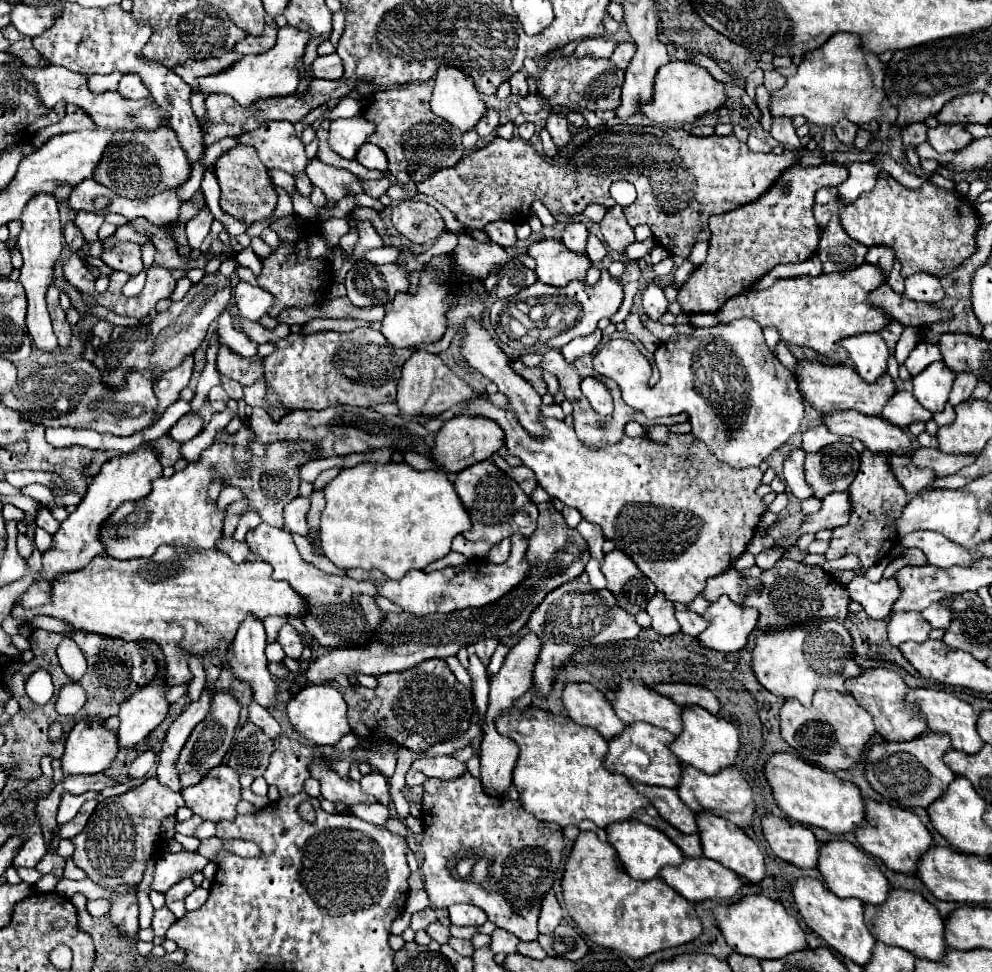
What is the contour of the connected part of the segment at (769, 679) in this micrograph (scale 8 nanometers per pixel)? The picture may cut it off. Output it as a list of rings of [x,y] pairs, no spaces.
[[[820,620],[804,628],[758,634],[752,652],[752,670],[766,690],[780,698],[796,698],[804,706],[812,702],[812,694],[818,688],[848,692],[844,686],[846,680],[864,672],[856,664],[852,636],[838,620]]]

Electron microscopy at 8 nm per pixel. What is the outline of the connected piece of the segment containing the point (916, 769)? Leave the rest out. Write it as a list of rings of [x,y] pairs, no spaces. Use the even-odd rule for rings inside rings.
[[[924,732],[924,736],[910,742],[884,742],[874,744],[866,752],[866,778],[872,788],[882,794],[890,804],[902,808],[928,808],[938,800],[956,774],[944,764],[944,754],[952,750],[948,736]]]

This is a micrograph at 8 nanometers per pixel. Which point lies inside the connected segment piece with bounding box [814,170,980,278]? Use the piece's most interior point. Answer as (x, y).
(930, 230)

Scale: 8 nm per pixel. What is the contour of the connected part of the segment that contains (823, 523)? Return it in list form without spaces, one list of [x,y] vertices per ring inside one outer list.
[[[848,492],[828,494],[822,500],[820,510],[814,512],[814,514],[808,514],[794,534],[790,534],[788,538],[776,540],[774,548],[790,550],[802,534],[816,534],[820,530],[834,530],[836,526],[846,524],[848,516],[850,516],[850,496],[848,496]]]

